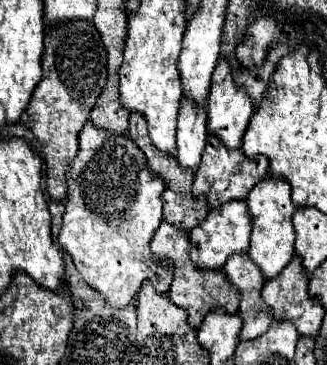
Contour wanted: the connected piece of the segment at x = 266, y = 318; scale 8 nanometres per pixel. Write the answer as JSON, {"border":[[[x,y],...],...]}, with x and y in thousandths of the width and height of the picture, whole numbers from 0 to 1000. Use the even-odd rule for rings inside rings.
{"border":[[[713,696],[700,718],[688,723],[688,756],[706,773],[713,789],[731,795],[737,827],[725,860],[743,877],[737,899],[737,937],[780,932],[798,915],[810,915],[835,882],[835,855],[810,827],[798,822],[798,789],[810,773],[798,773],[798,740],[761,718],[755,696]]]}

